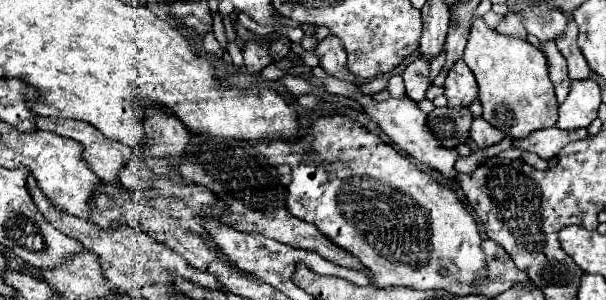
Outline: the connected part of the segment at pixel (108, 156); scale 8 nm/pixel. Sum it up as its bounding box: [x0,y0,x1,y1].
[36,116,132,182]

